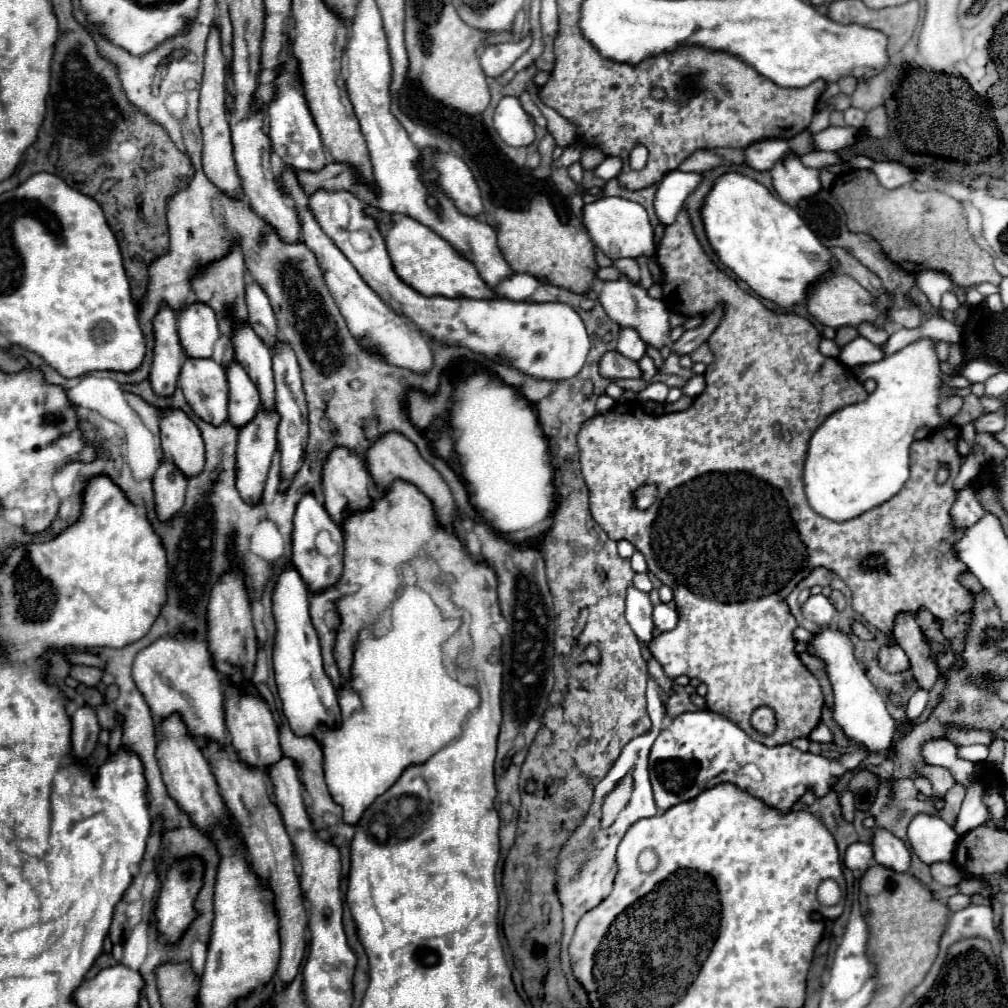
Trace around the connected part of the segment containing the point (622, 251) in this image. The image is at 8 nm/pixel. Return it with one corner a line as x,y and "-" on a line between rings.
599,198
593,204
583,206
583,222
595,242
597,248
605,252
611,260
621,258
651,258
655,254
655,234
649,222
645,208
637,202
623,200
623,198

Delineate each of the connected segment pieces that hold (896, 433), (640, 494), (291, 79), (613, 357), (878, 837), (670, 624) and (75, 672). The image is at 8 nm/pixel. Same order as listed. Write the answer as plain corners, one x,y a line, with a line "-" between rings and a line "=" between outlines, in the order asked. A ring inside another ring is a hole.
925,338
905,346
903,350
887,356
881,362
861,366
859,378
861,380
873,378
877,382
875,392
869,394
865,402
851,404
833,412
815,430
809,442
809,452
805,460
805,494
809,488
809,506
823,518
833,522
845,522
891,500
909,478
909,466
901,466
901,462
909,460
909,446
915,440
915,430
921,426
927,426
929,430
933,430
933,426
947,422
939,416
939,410
937,410
937,404
941,402
939,398
941,370
939,370
939,358
933,350
933,344
935,340
=
641,486
639,490
635,490
635,506
637,508
649,508
653,502
655,502
655,496
657,496
657,488
655,486
=
293,54
277,68
275,98
267,104
267,112
269,112
269,124
271,124
269,138
271,138
273,152
279,154
285,164
289,164
297,170
321,170
329,162
329,156
325,154
325,146
321,142
319,130
317,130
311,110
307,106
305,94
301,90
299,60
=
617,350
605,352
601,358
601,376
605,378
641,378
643,372
639,368
639,362
627,360
=
877,830
873,834
873,852
875,852
875,862
883,864
885,868
891,868
895,872
907,872
911,866
911,852
899,840
887,830
=
659,604
653,608
653,622
659,632
669,632
671,628
675,628
677,620
679,620
677,610
669,608
667,604
=
73,666
71,676
73,676
75,680
79,680
81,684
85,684
85,686
93,686
93,688
95,688
95,686
101,682
103,670
99,670
99,668
91,668
91,666

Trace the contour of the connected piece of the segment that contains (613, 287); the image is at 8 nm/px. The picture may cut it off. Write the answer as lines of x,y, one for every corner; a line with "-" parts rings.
621,276
619,280
603,282
603,288
599,292
599,302
611,320
615,320
623,328
625,326
635,328
649,346
663,348
669,342
671,328
669,328
669,310
667,310
665,302
651,298
645,288
631,282
627,276

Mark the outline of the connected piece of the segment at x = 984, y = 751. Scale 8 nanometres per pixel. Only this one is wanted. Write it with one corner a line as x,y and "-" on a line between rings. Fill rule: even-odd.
981,744
957,746
957,756
963,758
963,760
969,760
969,762
985,762
987,754
989,754
989,748
981,746

